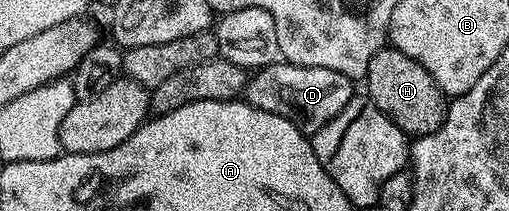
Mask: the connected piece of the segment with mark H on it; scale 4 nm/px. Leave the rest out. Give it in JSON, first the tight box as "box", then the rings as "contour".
{"box":[364,46,448,137],"contour":[[[392,46],[381,47],[368,61],[364,76],[365,94],[408,137],[432,133],[446,119],[448,96],[432,81],[432,73],[424,69],[408,53]]]}

